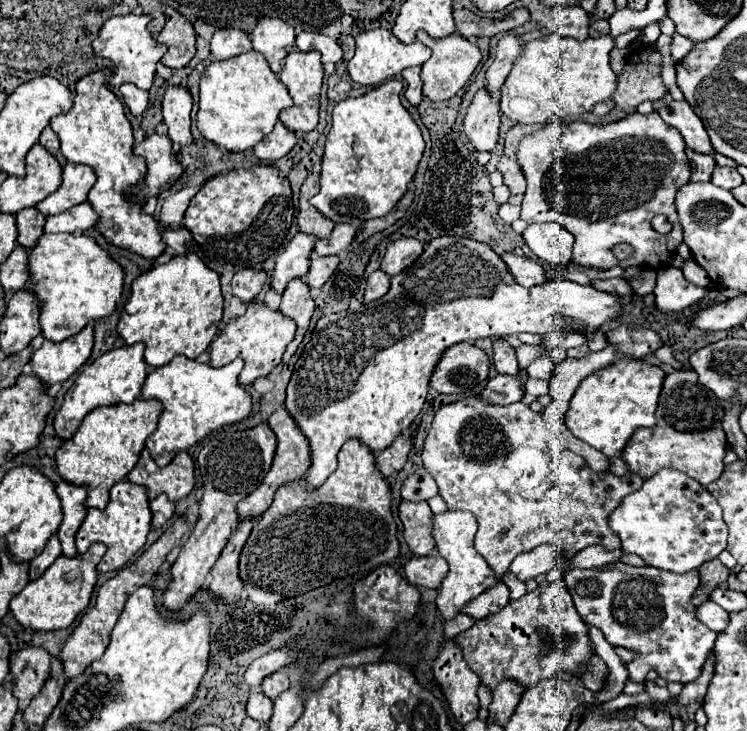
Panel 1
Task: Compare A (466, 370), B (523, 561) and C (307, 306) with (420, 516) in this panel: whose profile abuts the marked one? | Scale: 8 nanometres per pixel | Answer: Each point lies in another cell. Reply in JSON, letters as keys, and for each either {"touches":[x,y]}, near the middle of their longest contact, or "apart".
{"A":"apart","B":"apart","C":"apart"}

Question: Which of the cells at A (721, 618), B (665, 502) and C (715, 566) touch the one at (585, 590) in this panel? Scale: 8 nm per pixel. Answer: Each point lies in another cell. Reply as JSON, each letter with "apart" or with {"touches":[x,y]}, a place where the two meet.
{"A":{"touches":[703,623]},"B":{"touches":[670,571]},"C":{"touches":[696,589]}}

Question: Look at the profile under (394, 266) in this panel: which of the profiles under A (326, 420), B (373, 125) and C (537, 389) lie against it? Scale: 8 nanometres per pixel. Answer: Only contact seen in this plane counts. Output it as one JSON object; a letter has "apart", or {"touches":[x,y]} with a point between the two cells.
{"A":{"touches":[410,265]},"B":"apart","C":"apart"}

